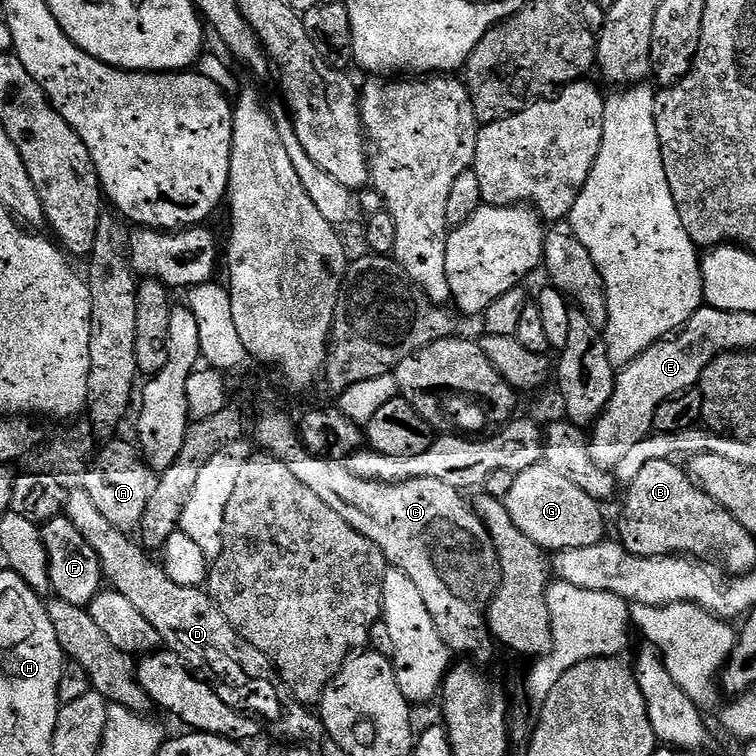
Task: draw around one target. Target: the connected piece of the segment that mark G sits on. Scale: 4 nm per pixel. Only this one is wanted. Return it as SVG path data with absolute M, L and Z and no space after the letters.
M541 462L538 466L530 466L530 470L515 473L511 480L508 496L503 497L506 510L510 510L514 526L539 548L555 554L567 548L594 546L605 539L601 501L590 498L586 490L573 486L567 478L561 478L548 464Z

